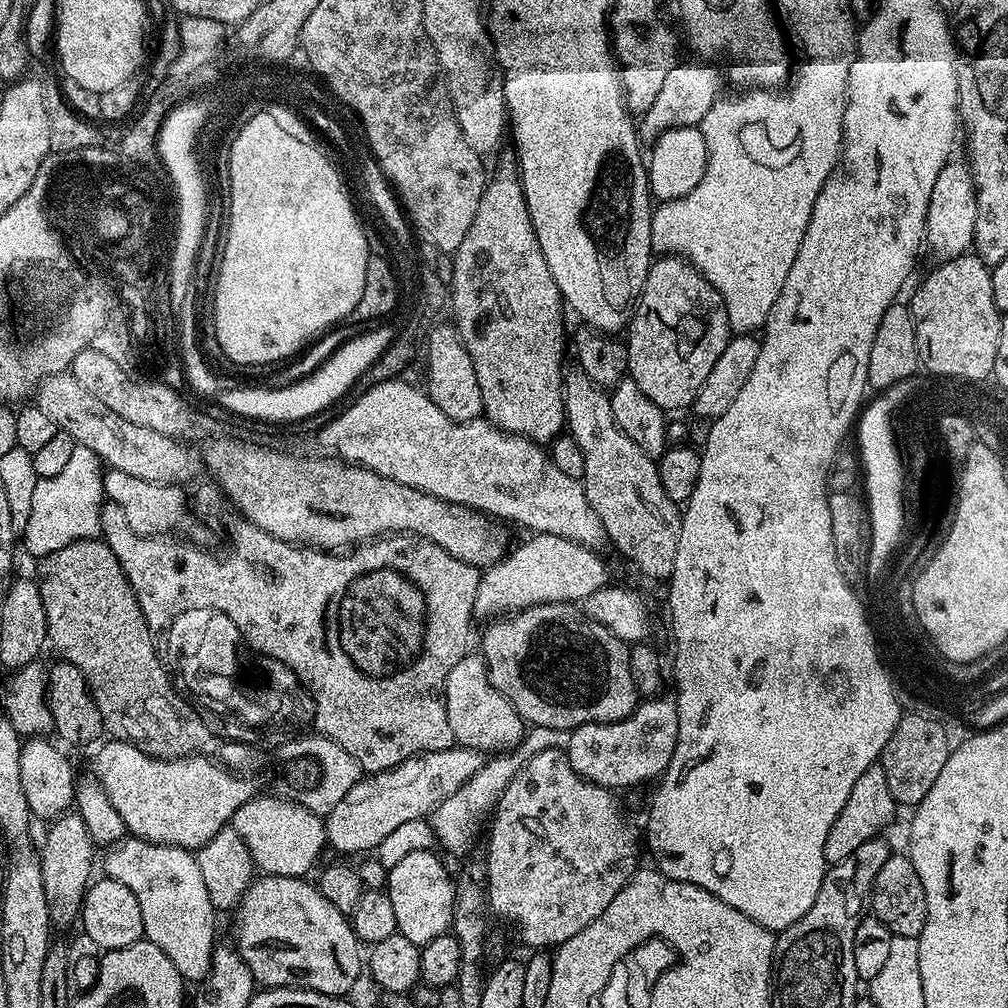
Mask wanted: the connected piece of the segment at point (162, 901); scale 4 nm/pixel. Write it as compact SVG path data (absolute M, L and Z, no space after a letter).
M125 838L105 852L108 853L104 856L103 875L109 880L122 882L122 886L130 886L134 898L138 898L138 906L142 906L143 939L158 946L158 950L174 962L184 981L203 981L218 944L218 911L211 904L196 856L186 848L155 844L139 838Z

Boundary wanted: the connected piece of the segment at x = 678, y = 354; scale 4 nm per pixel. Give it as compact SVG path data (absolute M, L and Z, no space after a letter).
M675 254L653 259L626 329L628 376L659 408L691 405L730 339L722 294L700 271Z

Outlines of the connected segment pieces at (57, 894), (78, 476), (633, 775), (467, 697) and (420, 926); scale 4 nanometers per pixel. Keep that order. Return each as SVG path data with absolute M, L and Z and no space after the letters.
M69 810L62 816L57 816L51 821L48 833L44 836L44 848L39 849L40 869L42 870L42 887L46 890L46 906L50 912L50 918L57 929L64 928L81 919L84 907L84 895L89 890L92 876L92 851L94 845L90 838L90 830L86 830L86 822L80 817L80 813Z
M77 445L60 475L37 479L30 502L29 521L22 533L22 544L24 540L32 555L43 558L76 540L95 539L101 533L99 502L102 496L99 491L90 492L90 484L84 480L89 476L91 466L96 466L97 462L92 451Z
M648 698L637 703L632 715L613 724L584 724L581 728L571 729L572 737L566 749L570 766L574 766L582 778L601 784L609 790L621 790L620 788L628 788L631 784L642 784L652 779L655 781L663 776L678 742L678 710L675 699L660 699Z
M469 654L462 657L458 666L454 666L454 670L450 670L446 678L444 697L450 730L454 730L454 738L459 747L472 748L483 754L496 754L516 746L526 732L524 719L516 713L511 702L492 685L483 655Z
M435 851L403 853L386 872L386 891L398 921L396 931L417 946L445 935L452 926L457 885L454 880L452 884L443 862L436 855Z

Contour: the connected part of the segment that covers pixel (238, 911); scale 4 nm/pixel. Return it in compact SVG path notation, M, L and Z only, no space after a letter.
M261 875L253 879L234 908L236 941L234 947L250 966L250 974L257 985L269 988L309 988L327 996L344 998L362 976L362 945L357 940L349 917L328 902L315 883L299 876Z

